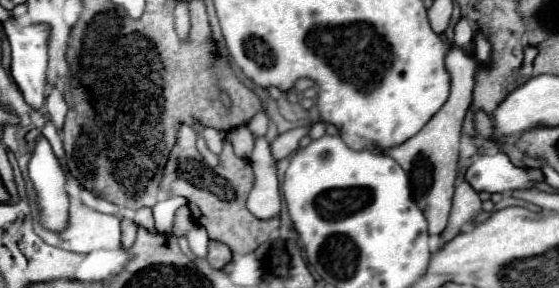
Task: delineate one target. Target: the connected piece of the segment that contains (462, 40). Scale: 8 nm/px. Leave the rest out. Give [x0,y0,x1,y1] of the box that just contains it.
[454,18,474,50]

